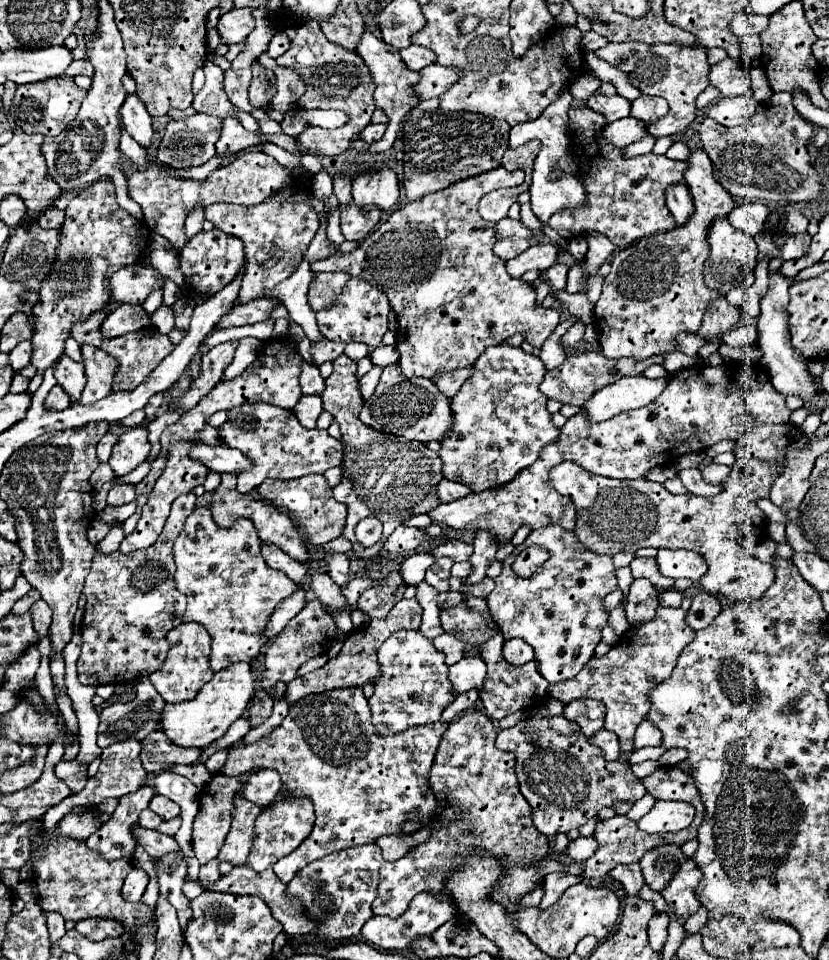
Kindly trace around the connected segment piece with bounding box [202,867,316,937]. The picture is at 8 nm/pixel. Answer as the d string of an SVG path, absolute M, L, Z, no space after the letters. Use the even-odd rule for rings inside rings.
M234 867L228 875L222 875L220 881L216 881L214 885L206 885L202 883L204 889L214 889L214 891L224 891L224 893L236 893L236 895L258 895L270 909L272 909L272 915L274 919L278 919L282 925L284 925L284 933L294 937L294 935L306 935L306 933L312 933L316 929L316 923L312 923L306 913L304 913L304 907L298 899L290 899L284 889L286 885L278 881L278 877L274 875L272 869L266 869L262 873L256 873L252 871L250 867Z

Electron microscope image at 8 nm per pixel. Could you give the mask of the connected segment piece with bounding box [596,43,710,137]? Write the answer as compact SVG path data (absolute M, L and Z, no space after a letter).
M608 43L604 49L596 51L598 57L608 61L610 65L618 67L628 75L628 81L640 89L644 95L658 95L668 101L670 111L656 123L648 125L648 133L654 137L666 137L672 133L678 133L686 129L696 118L696 97L702 89L710 85L708 73L710 65L706 59L704 47L684 47L676 43L658 43L658 45L646 45L646 43Z

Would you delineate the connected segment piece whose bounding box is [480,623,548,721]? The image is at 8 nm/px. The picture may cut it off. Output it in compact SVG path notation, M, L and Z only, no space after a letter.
M492 623L492 637L484 645L480 645L482 659L488 665L488 675L484 679L480 699L486 709L486 715L496 721L500 721L510 713L524 711L528 707L536 707L548 701L548 681L540 675L536 661L528 661L524 665L508 665L508 661L504 661L502 657L502 645L504 645L504 637L500 633L500 627Z

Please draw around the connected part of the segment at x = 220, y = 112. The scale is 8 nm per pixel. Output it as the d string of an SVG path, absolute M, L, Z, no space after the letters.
M210 59L204 63L204 73L206 73L206 85L204 89L194 97L192 107L200 113L206 115L216 115L216 117L226 117L234 115L234 105L226 97L224 91L224 71L212 63Z

